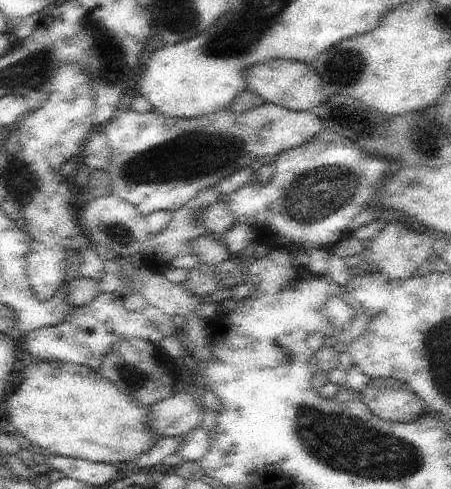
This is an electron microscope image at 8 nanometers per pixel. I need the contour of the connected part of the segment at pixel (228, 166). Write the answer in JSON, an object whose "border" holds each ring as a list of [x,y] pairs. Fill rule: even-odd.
{"border":[[[128,102],[118,115],[101,129],[108,134],[108,142],[112,146],[112,162],[106,171],[112,178],[112,191],[148,216],[156,210],[175,211],[196,198],[204,188],[218,186],[238,170],[250,167],[252,162],[264,156],[279,156],[290,148],[302,146],[304,142],[320,134],[322,128],[324,122],[315,113],[293,111],[272,103],[264,103],[240,115],[228,108],[199,119],[174,119],[154,109],[140,114],[133,111]]]}

